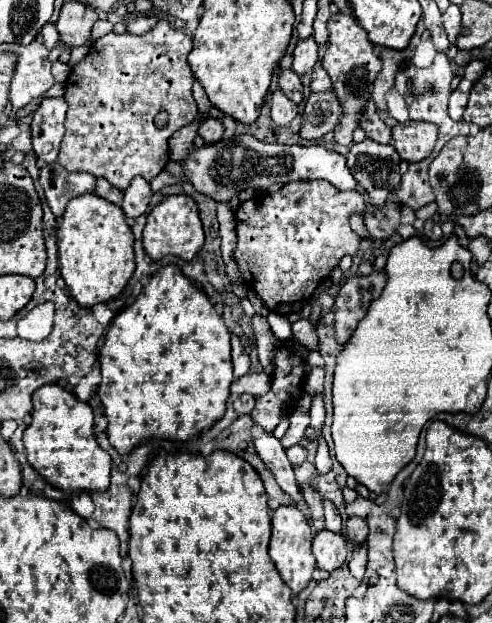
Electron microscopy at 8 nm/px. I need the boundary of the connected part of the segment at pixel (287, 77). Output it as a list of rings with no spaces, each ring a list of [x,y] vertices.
[[[291,68],[281,72],[281,76],[279,76],[279,90],[283,90],[285,96],[289,96],[295,104],[303,102],[303,84],[301,84],[301,78]]]

